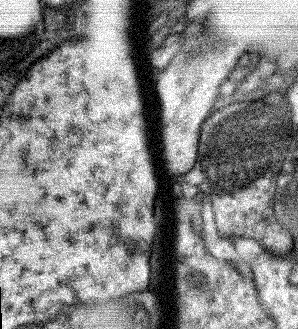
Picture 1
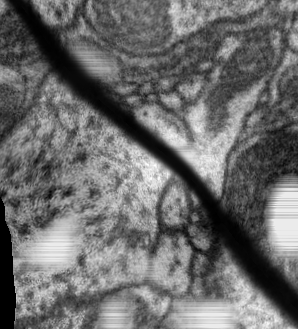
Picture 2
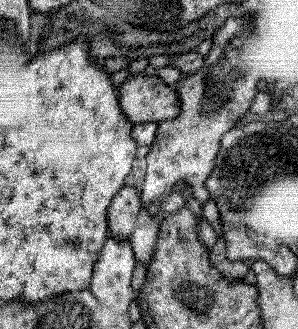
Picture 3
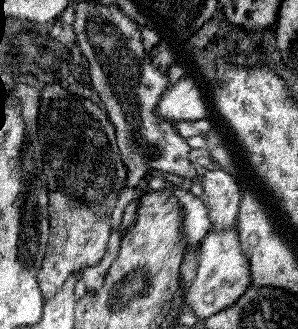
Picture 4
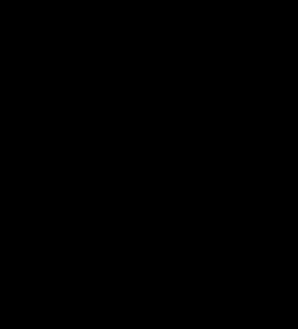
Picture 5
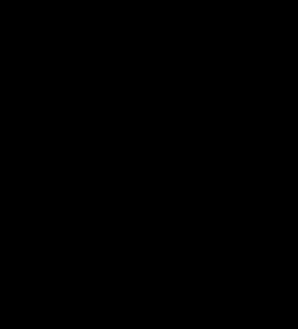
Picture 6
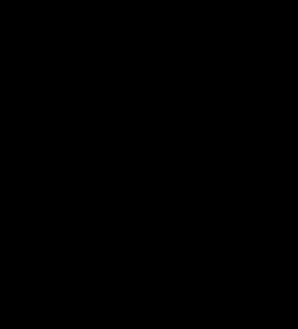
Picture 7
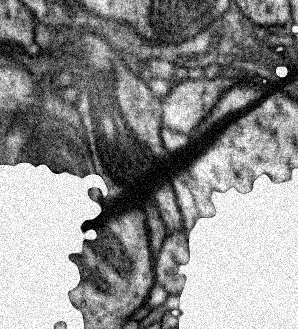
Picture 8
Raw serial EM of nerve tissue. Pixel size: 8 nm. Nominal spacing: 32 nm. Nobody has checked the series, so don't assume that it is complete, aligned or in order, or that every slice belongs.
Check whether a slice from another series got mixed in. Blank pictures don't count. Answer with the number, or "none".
none

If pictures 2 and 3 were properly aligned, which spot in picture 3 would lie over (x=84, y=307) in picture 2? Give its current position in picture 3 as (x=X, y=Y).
(x=35, y=303)

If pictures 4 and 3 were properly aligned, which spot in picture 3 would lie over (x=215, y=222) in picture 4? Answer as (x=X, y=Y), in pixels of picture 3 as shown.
(x=125, y=241)

